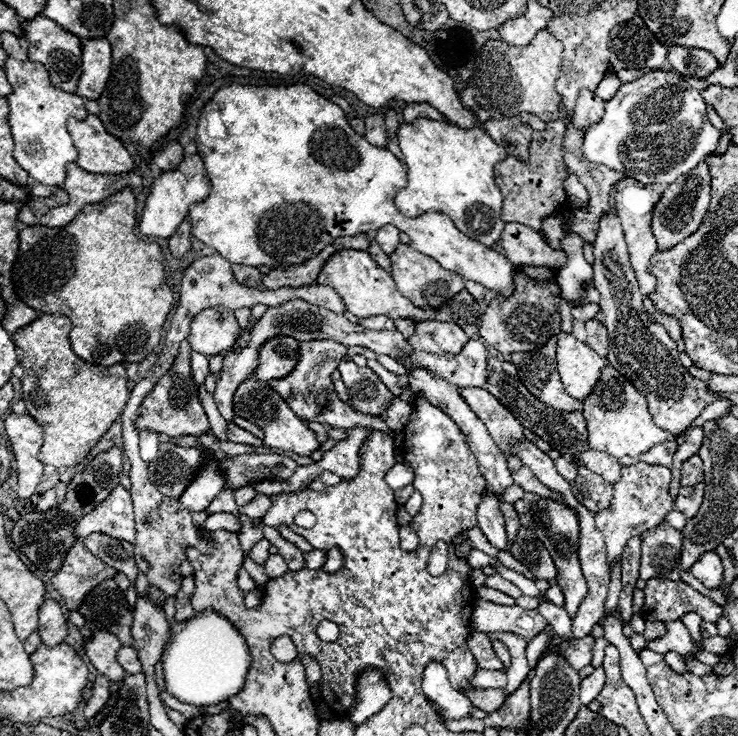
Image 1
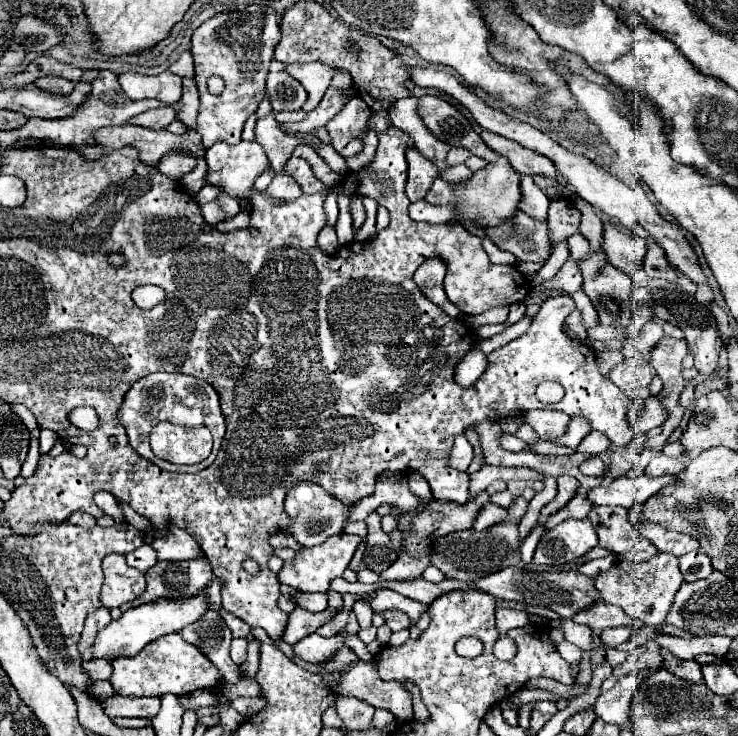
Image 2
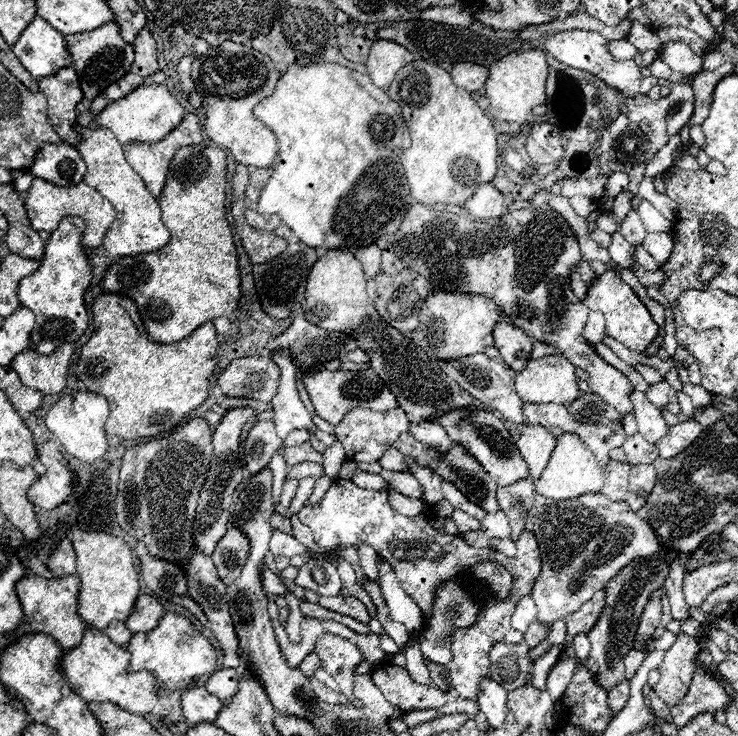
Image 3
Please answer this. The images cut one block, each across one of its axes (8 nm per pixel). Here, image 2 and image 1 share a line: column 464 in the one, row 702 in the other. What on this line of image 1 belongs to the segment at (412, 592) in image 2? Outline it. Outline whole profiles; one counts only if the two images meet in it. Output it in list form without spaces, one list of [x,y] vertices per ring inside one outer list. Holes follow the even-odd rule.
[[[602,667],[595,668],[593,673],[582,680],[582,686],[580,686],[580,702],[588,706],[588,702],[592,702],[604,688],[606,680],[606,674]]]

